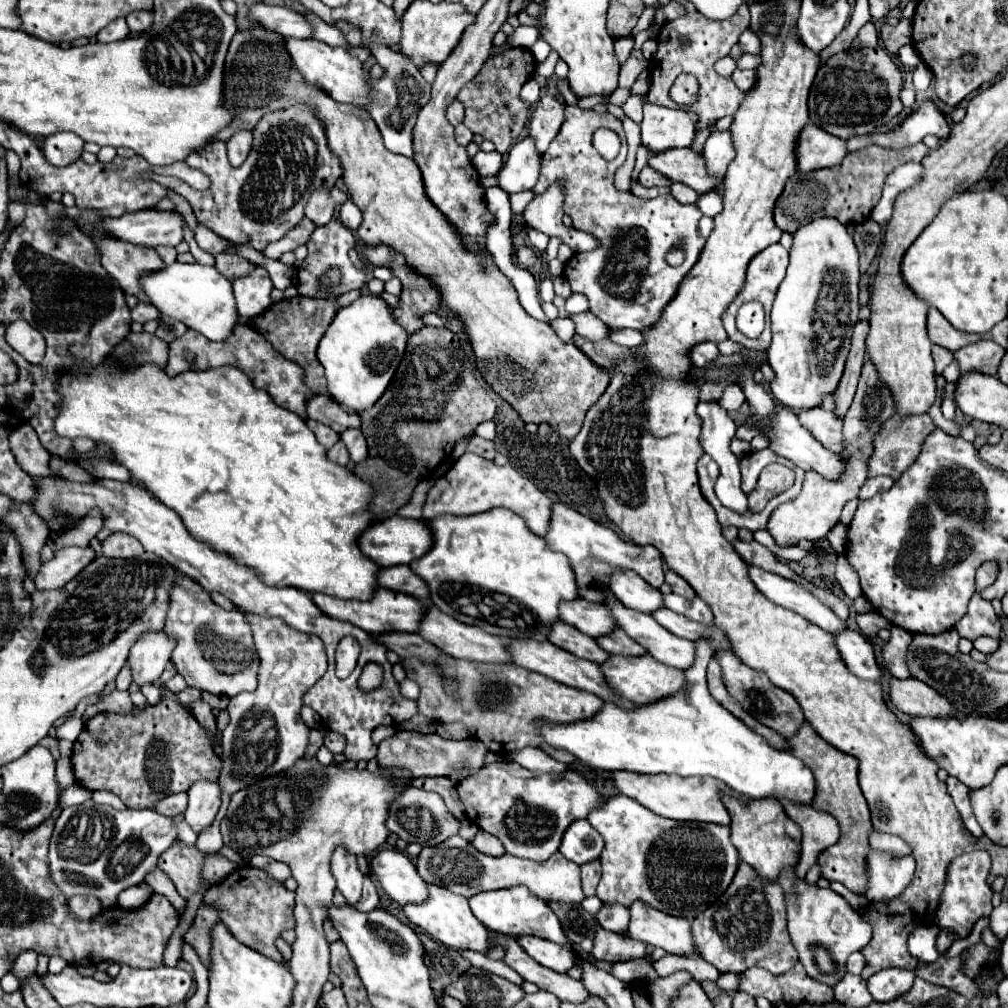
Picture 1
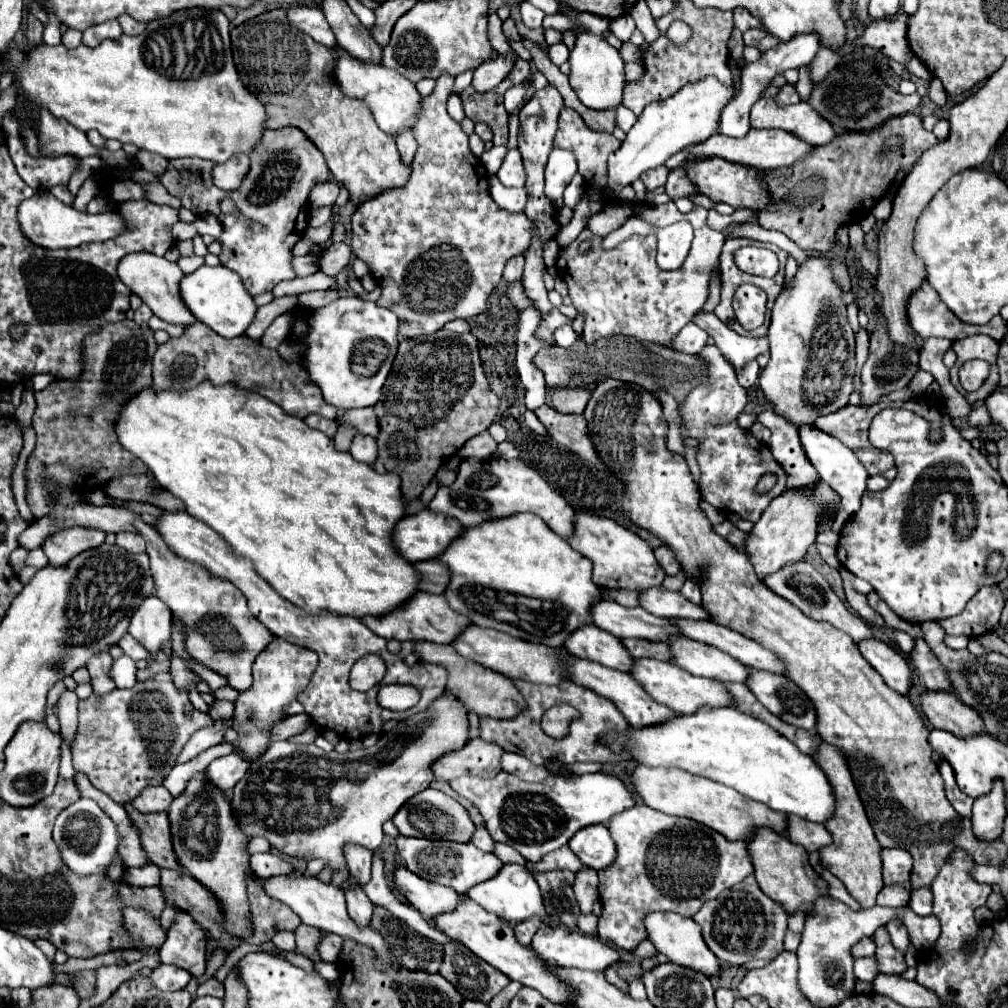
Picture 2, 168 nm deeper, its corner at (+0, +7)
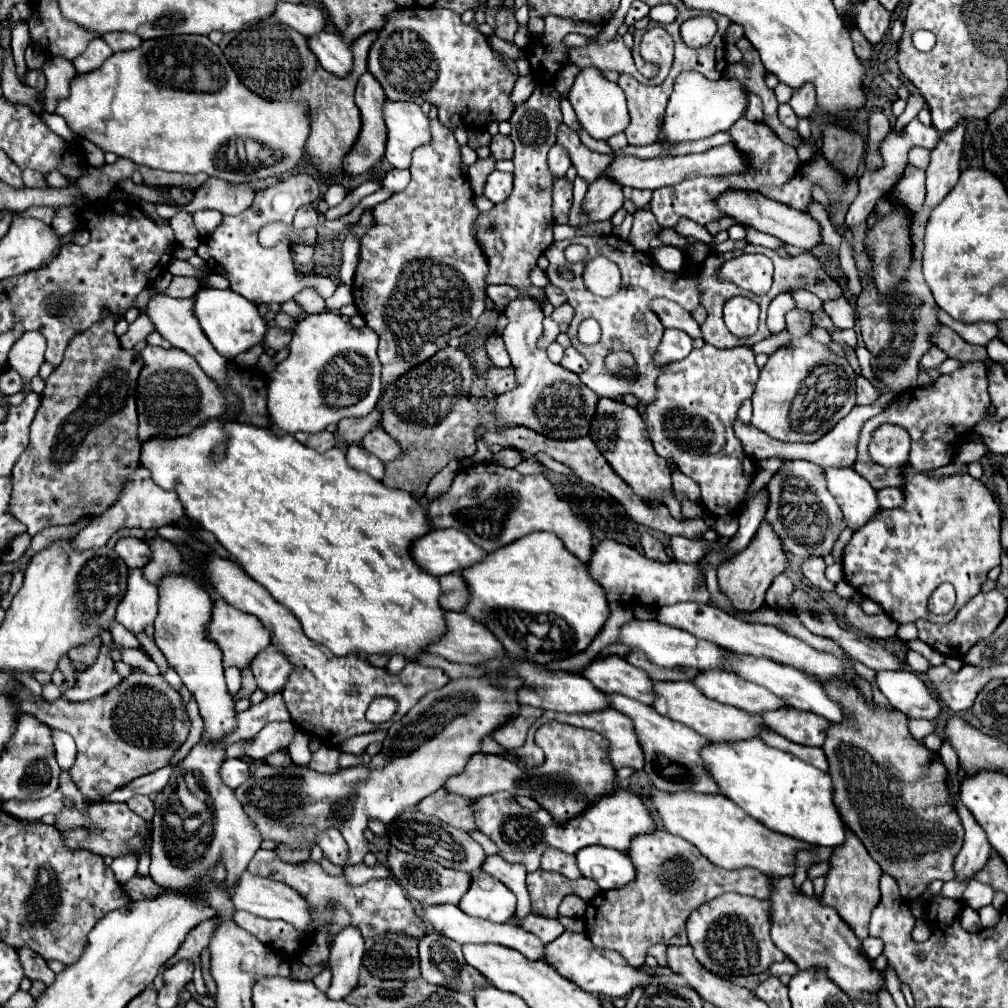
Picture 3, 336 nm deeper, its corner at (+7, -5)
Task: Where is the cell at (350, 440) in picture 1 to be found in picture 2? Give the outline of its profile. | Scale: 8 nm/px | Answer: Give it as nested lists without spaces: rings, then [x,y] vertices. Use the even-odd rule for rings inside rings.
[[[357,434],[353,438],[353,444],[351,444],[351,450],[349,454],[359,460],[359,462],[365,462],[365,464],[373,464],[375,458],[377,458],[377,444],[373,442],[375,438],[371,436],[365,436],[365,434]]]

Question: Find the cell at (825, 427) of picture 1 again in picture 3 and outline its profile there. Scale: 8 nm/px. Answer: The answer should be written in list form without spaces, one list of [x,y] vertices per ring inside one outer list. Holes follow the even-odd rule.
[[[968,362],[964,368],[940,376],[930,390],[926,388],[912,388],[906,392],[900,392],[896,400],[882,410],[878,416],[870,418],[860,436],[860,446],[858,446],[858,462],[856,470],[876,488],[882,490],[886,486],[896,486],[904,488],[906,486],[906,472],[900,468],[882,468],[880,464],[874,464],[868,454],[868,444],[872,440],[872,434],[878,426],[882,424],[894,424],[902,426],[912,440],[910,448],[910,458],[908,464],[914,468],[914,472],[928,472],[940,466],[948,466],[954,458],[956,446],[964,436],[970,434],[974,426],[978,426],[982,420],[1002,420],[1002,418],[992,418],[994,414],[988,412],[990,408],[990,396],[986,396],[986,370],[982,362]]]

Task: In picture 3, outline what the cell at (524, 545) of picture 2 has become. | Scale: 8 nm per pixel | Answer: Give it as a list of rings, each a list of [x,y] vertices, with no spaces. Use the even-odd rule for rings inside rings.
[[[552,532],[528,534],[522,540],[516,540],[510,546],[488,554],[476,566],[462,570],[462,576],[472,592],[466,614],[486,624],[486,628],[498,640],[502,640],[510,656],[528,658],[538,664],[548,664],[552,660],[562,660],[584,652],[602,630],[610,614],[604,588],[596,580],[592,580],[586,564],[580,562],[572,552],[568,552],[562,540],[558,540],[558,536],[554,536]]]

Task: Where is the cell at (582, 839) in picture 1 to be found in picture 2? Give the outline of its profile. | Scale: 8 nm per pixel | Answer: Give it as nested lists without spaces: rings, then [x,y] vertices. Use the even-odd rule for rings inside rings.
[[[591,824],[589,828],[577,832],[577,836],[569,840],[569,848],[585,866],[591,866],[595,870],[609,866],[617,854],[615,842],[603,824]]]

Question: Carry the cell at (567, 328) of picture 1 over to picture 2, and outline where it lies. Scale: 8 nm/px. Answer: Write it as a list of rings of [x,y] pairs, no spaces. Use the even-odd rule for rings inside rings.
[[[561,326],[561,328],[557,328],[557,332],[555,332],[555,344],[557,344],[557,346],[561,346],[561,348],[571,348],[571,346],[575,344],[575,340],[577,340],[577,334],[575,334],[575,330],[573,330],[571,326]]]

